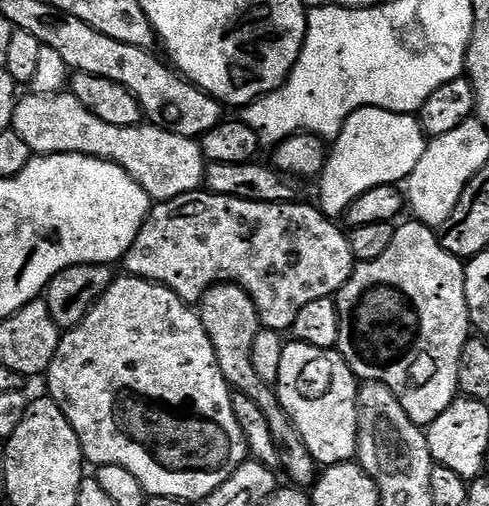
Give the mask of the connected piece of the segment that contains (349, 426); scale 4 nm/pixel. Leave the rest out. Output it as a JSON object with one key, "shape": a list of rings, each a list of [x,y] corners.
{"shape":[[[286,342],[275,390],[281,408],[317,464],[333,467],[336,463],[350,462],[356,456],[359,380],[336,349]]]}

